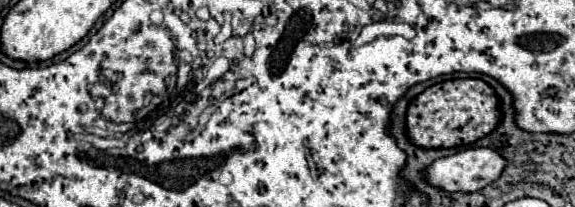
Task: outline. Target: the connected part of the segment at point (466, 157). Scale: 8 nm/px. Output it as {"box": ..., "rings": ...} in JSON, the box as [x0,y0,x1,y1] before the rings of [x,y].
{"box":[426,147,506,191],"rings":[[[470,147],[434,161],[426,179],[446,191],[480,191],[502,175],[506,159],[490,147]]]}

